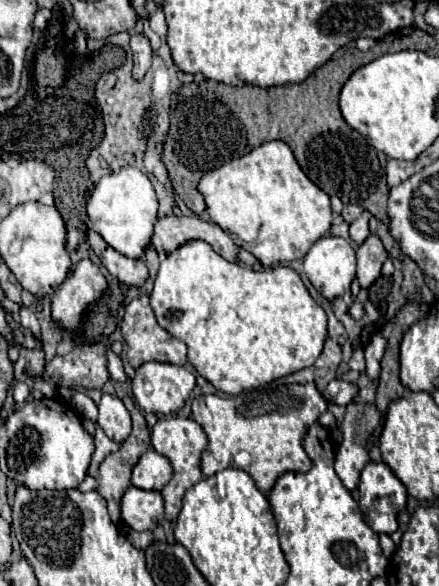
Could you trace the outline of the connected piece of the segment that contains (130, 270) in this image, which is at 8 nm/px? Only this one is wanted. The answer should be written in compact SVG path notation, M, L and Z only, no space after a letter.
M89 230L87 234L91 250L97 254L101 264L109 270L109 274L117 280L121 280L125 286L141 286L147 280L147 266L141 260L127 258L113 250L97 232Z

